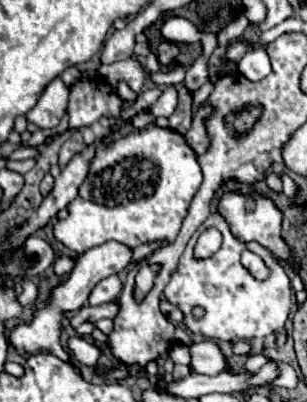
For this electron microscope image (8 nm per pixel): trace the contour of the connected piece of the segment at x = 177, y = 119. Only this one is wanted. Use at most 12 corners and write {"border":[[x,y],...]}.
{"border":[[179,84],[179,106],[169,128],[185,134],[191,128],[191,92]]}

